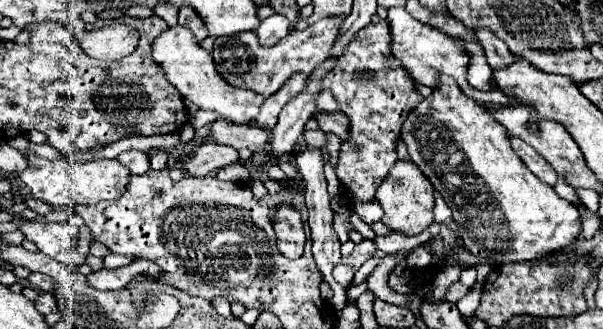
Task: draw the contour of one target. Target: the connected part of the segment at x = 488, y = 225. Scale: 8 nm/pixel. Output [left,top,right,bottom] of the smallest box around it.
[401,75,581,263]

